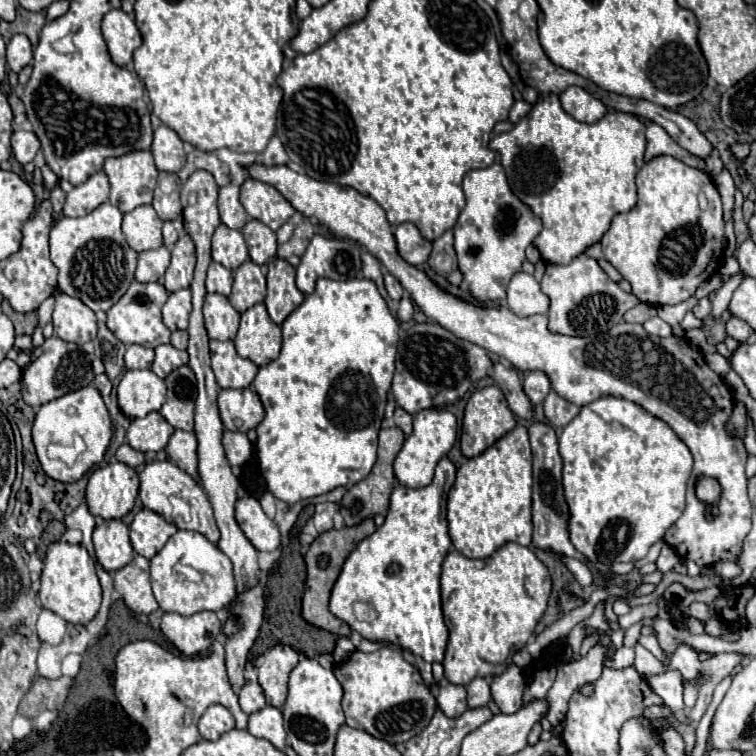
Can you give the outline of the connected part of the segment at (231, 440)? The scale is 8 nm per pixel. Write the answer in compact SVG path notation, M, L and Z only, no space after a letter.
M224 431L224 439L222 439L226 457L230 461L232 467L236 465L244 465L250 457L252 457L252 443L246 437L246 433L232 433L232 431Z

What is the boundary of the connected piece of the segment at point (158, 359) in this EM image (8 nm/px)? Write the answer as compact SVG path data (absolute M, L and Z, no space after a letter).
M158 345L152 371L160 379L166 379L174 369L178 369L178 367L182 367L186 363L188 363L188 353L186 351L178 351L172 345Z

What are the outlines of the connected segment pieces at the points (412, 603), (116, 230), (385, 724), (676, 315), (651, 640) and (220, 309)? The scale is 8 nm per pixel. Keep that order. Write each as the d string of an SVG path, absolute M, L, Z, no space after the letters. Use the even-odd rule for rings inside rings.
M448 457L438 463L436 477L426 487L394 487L384 525L350 553L330 597L330 611L364 639L398 643L428 663L442 661L448 645L440 599L440 569L452 545L448 523L440 517L446 467L454 467ZM356 601L366 601L376 611L376 617L372 621L360 621L354 615Z
M110 203L86 217L60 217L50 233L50 259L58 267L58 289L80 299L94 313L108 311L134 281L138 253L122 235L122 211Z
M382 647L374 653L354 651L348 661L334 667L334 675L344 687L342 707L346 713L346 725L364 729L376 739L384 739L392 745L404 743L422 733L438 709L436 697L424 685L420 671L408 663L400 651L390 647Z
M688 299L688 301L684 301L684 303L678 303L678 305L658 305L656 309L658 309L658 315L674 329L672 333L676 335L676 337L684 337L684 329L680 327L680 321L684 319L684 315L686 315L686 311L690 311L692 307L694 307L694 303L697 303L698 300Z
M641 635L639 641L644 647L648 648L649 651L652 652L656 658L658 658L658 656L663 656L664 652L660 648L660 645L656 637L651 635Z
M208 293L204 299L204 323L210 339L228 341L236 337L240 325L240 313L230 305L228 297Z

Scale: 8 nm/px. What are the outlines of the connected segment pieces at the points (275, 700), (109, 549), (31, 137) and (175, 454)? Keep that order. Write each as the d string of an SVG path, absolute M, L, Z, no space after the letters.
M276 645L266 653L264 665L258 669L258 683L264 689L268 705L278 709L284 705L288 693L288 677L298 661L298 653L288 645Z
M110 519L96 525L92 535L96 559L108 573L118 571L132 561L134 549L128 533L128 527L120 519Z
M16 131L12 135L12 151L14 151L14 157L22 165L34 161L36 153L40 151L40 141L38 141L36 133L34 131Z
M176 429L174 435L170 437L168 445L166 445L166 453L168 453L170 461L174 461L182 471L190 473L198 481L198 473L196 473L198 457L196 457L196 437L194 437L194 433Z

